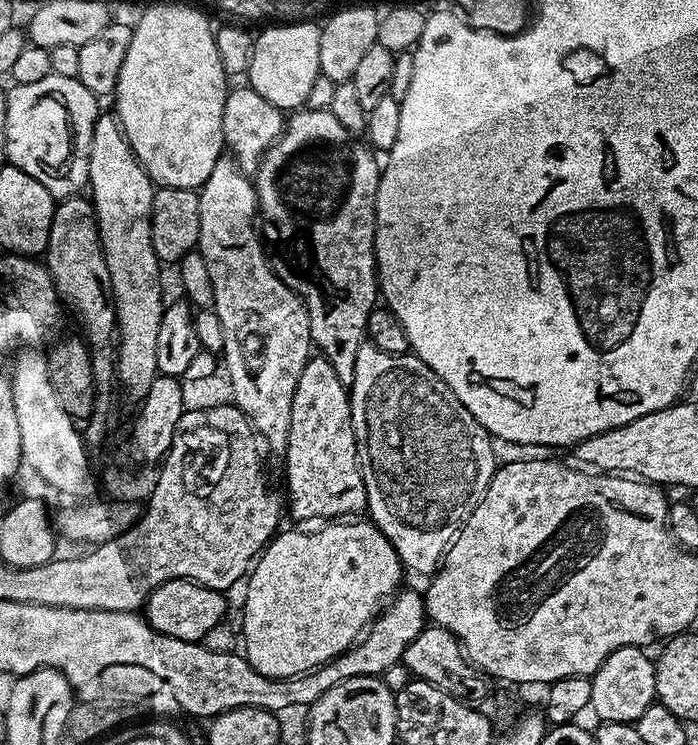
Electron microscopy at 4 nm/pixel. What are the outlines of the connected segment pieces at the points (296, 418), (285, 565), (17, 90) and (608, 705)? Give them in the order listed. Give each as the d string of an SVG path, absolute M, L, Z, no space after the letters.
M313 355L298 378L298 390L294 390L294 410L290 410L290 438L288 448L282 453L284 472L288 475L286 500L296 511L300 520L328 522L333 518L352 518L363 513L368 507L366 486L360 473L360 459L356 457L356 439L352 425L352 402L349 389L338 382L334 366L322 355Z
M352 518L347 522L328 522L317 532L284 532L268 541L268 547L260 553L247 577L248 597L244 600L244 648L250 666L258 670L258 674L270 676L274 680L286 680L294 676L303 676L317 668L323 668L343 652L347 652L353 644L361 639L362 633L371 625L374 617L385 607L386 601L401 587L400 572L402 565L392 543L382 535L376 525L364 518Z
M50 75L42 78L42 82L15 85L8 92L6 106L6 150L3 155L7 163L30 174L30 178L38 178L54 198L75 197L81 191L79 188L88 184L90 138L98 115L96 104L98 98L76 78Z
M643 647L635 648L619 648L614 650L614 654L610 654L606 658L606 662L602 662L602 666L590 678L592 682L592 702L591 711L596 711L596 716L600 720L609 720L612 724L628 724L631 725L638 718L642 718L642 714L646 714L646 710L656 700L656 665L653 657L647 656Z

